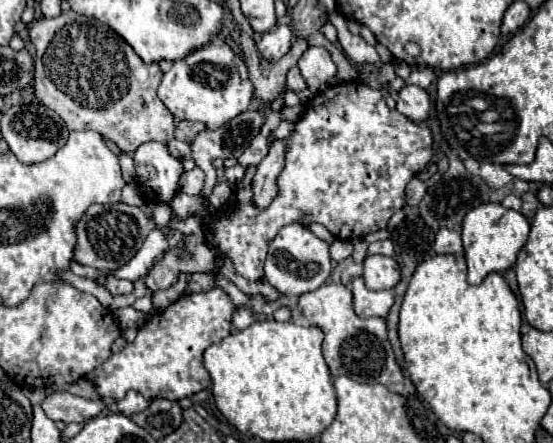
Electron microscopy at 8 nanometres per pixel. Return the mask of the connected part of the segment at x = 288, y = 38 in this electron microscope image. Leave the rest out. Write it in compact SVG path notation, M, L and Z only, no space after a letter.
M277 25L259 37L257 47L267 61L277 61L289 51L293 39L295 39L295 35L289 25Z

